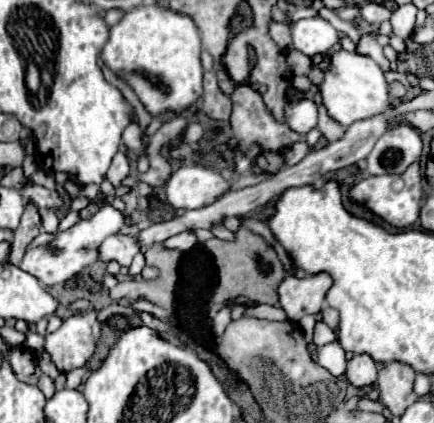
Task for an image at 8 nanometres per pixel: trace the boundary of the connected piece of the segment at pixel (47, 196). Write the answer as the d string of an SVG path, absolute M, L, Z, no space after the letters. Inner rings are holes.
M25 183L21 187L21 195L25 201L37 205L39 209L47 209L47 207L55 207L57 211L61 209L63 201L61 197L57 195L57 191L51 191L51 189L45 189L45 187L39 187L39 185L33 185L33 183Z

